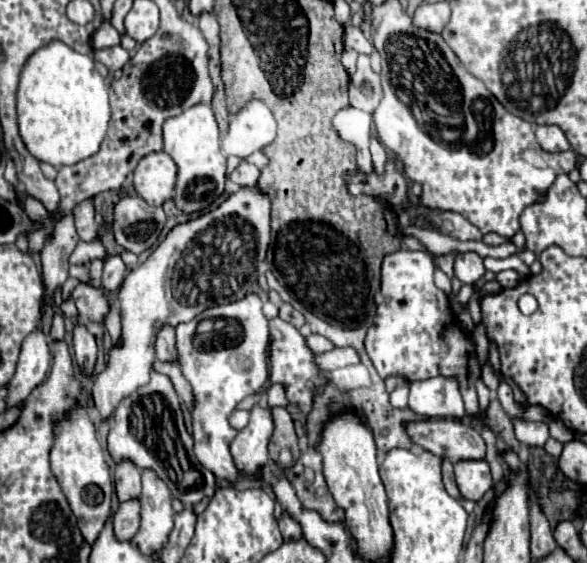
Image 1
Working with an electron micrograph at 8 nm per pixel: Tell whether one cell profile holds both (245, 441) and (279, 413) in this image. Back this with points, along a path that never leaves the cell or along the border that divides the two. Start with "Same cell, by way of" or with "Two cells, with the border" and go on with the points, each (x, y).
Two cells, with the border (270, 408), (270, 416), (273, 418), (274, 423), (273, 434), (271, 435), (268, 444), (268, 454), (271, 463)

